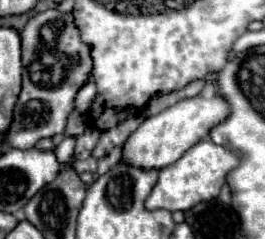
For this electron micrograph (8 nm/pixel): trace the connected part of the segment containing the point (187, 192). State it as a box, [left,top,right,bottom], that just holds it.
[145,139,239,211]

